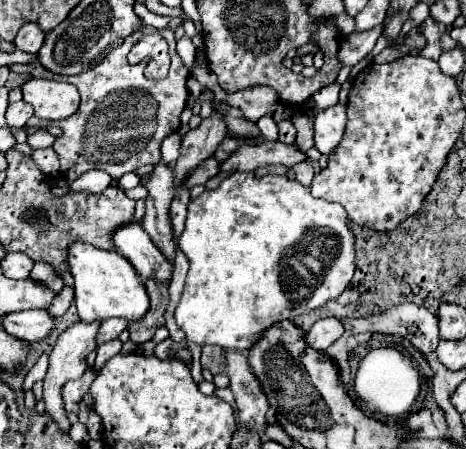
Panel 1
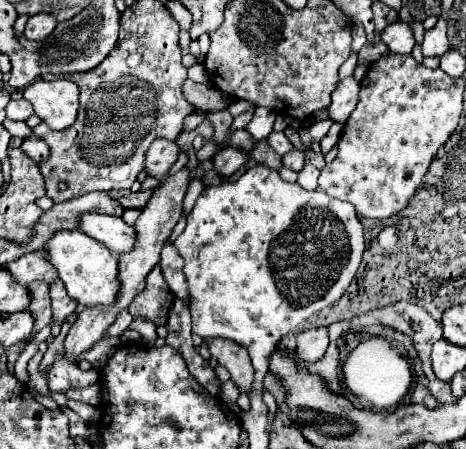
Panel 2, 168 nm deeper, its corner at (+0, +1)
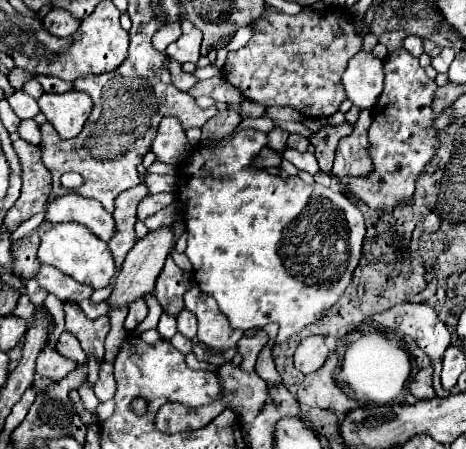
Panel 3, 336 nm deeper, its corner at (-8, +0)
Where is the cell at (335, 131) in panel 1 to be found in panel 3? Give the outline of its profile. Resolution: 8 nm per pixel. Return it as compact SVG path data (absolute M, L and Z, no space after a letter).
M360 51L354 55L342 75L342 85L346 89L346 97L358 109L372 109L382 93L382 61L372 57L372 53Z

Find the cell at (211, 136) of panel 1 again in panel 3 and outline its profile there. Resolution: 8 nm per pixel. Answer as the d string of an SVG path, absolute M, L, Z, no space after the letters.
M162 225L156 231L148 231L146 237L138 239L136 245L128 251L128 257L126 257L122 269L118 271L118 275L112 281L114 289L112 289L112 295L108 297L108 305L110 307L128 307L132 301L142 299L148 293L152 293L156 279L164 267L164 261L170 255L170 251L174 249L174 245L176 245L176 237L174 237L174 231L170 225Z

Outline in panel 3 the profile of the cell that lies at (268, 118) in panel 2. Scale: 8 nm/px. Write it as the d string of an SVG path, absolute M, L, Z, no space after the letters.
M242 129L238 131L226 145L216 147L216 149L198 149L192 153L188 165L186 161L178 167L178 173L182 173L178 177L178 199L184 203L184 217L186 217L186 233L188 233L188 247L186 247L186 255L192 263L194 269L194 281L198 283L198 287L216 299L220 311L226 315L228 323L232 323L232 329L252 329L252 327L264 327L266 323L278 323L280 331L276 337L276 345L284 343L288 337L292 337L294 333L298 333L302 327L306 327L308 323L316 323L318 319L322 319L332 305L342 297L342 293L346 291L346 287L352 283L352 275L354 269L358 267L358 261L362 257L362 241L366 235L366 223L364 217L360 213L360 209L340 191L330 189L330 187L322 187L318 183L306 185L300 177L288 177L282 179L278 175L270 175L262 169L254 169L254 167L246 167L246 157L254 157L260 151L260 139L268 139L268 133L262 133L258 129Z

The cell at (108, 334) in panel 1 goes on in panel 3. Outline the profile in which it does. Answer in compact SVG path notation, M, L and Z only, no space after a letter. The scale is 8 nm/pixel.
M144 299L134 301L134 303L128 307L128 317L126 317L126 321L124 321L124 327L126 327L128 331L132 331L132 329L146 317L146 313L148 313L146 301L144 301Z

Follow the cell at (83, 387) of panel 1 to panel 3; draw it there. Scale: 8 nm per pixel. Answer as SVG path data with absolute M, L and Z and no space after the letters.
M44 349L36 361L36 373L52 381L64 379L70 371L76 369L76 363L52 349Z

